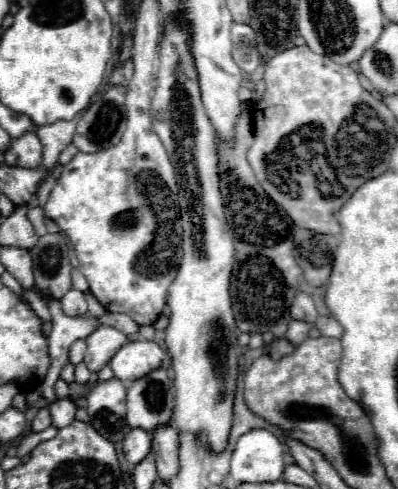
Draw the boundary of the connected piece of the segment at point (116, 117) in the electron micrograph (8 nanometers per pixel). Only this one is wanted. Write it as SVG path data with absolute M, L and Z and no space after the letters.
M108 87L78 121L74 143L82 153L114 147L126 127L126 87Z

